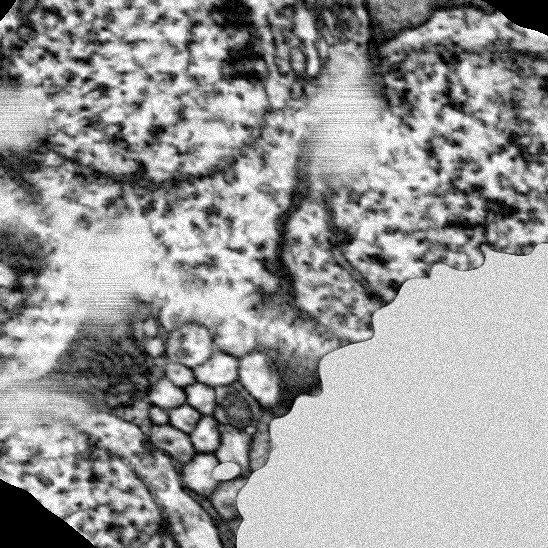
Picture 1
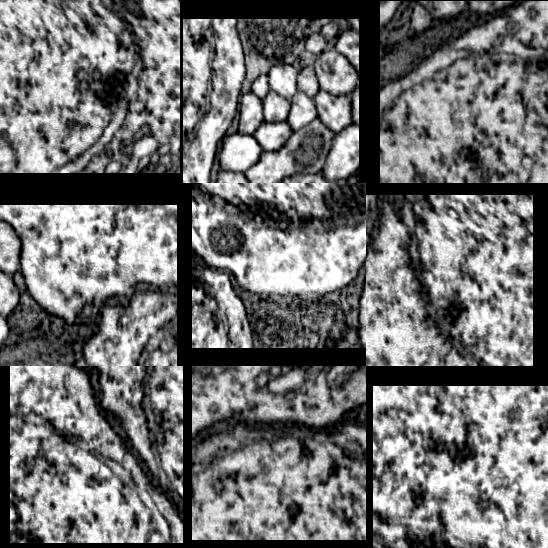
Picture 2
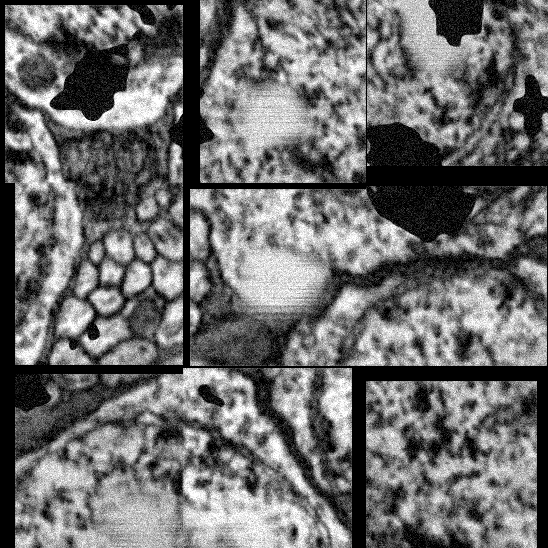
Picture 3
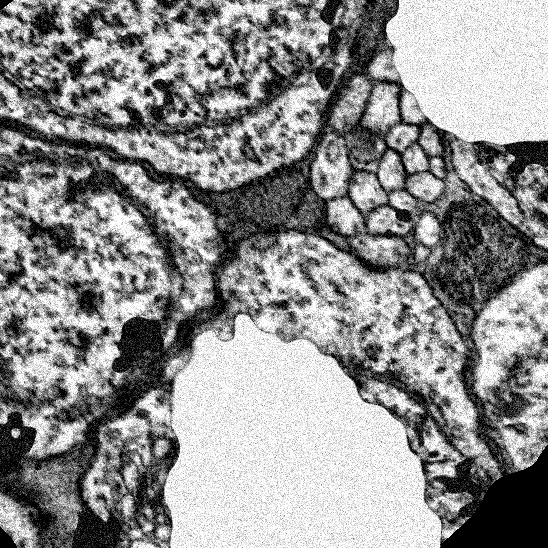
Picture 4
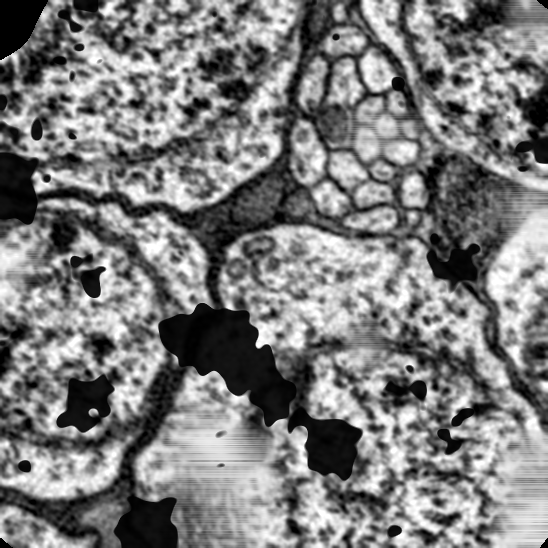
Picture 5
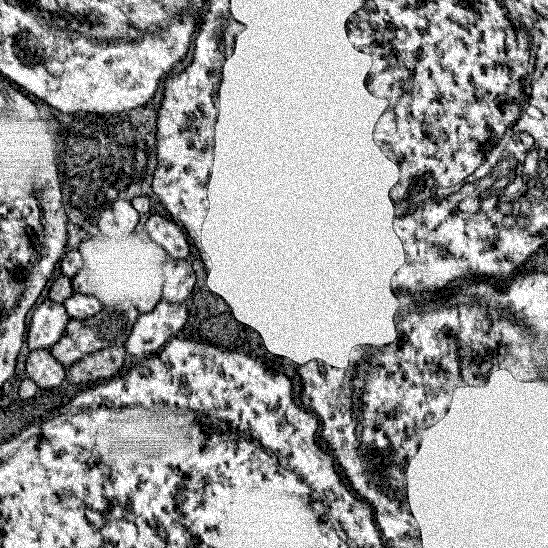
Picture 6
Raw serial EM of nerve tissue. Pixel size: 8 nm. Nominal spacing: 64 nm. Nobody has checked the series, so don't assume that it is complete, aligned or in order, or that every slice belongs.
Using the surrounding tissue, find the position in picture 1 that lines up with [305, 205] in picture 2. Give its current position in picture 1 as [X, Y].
[0, 281]

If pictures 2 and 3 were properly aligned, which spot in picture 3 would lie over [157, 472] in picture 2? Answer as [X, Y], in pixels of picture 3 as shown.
[316, 480]

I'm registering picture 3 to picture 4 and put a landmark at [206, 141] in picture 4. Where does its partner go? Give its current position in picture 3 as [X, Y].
[231, 423]

